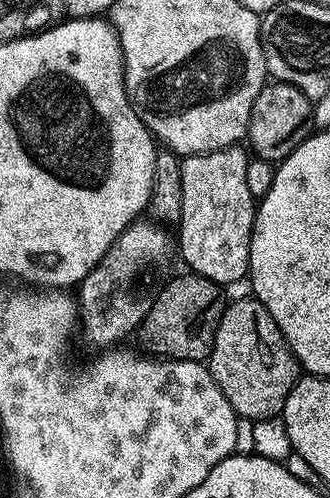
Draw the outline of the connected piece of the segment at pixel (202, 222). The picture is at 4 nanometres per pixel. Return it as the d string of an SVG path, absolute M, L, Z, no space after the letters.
M242 146L226 147L225 149L217 149L213 153L201 153L200 155L186 156L181 162L181 217L177 224L179 230L179 245L177 241L177 255L188 263L190 270L194 274L205 277L209 281L226 285L226 283L235 283L238 279L246 280L248 278L251 266L249 265L249 253L251 252L251 230L255 224L255 208L257 201L249 193L249 185L245 185L245 169L247 168L248 152Z

